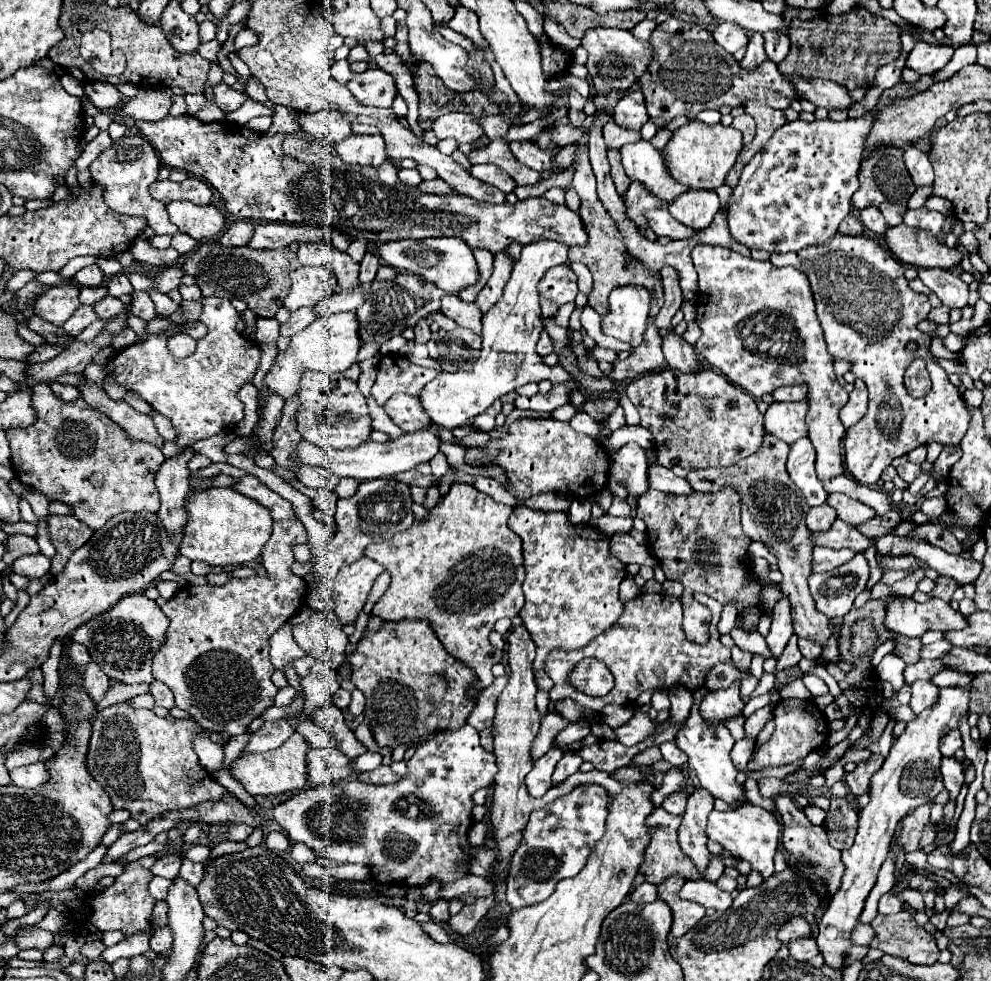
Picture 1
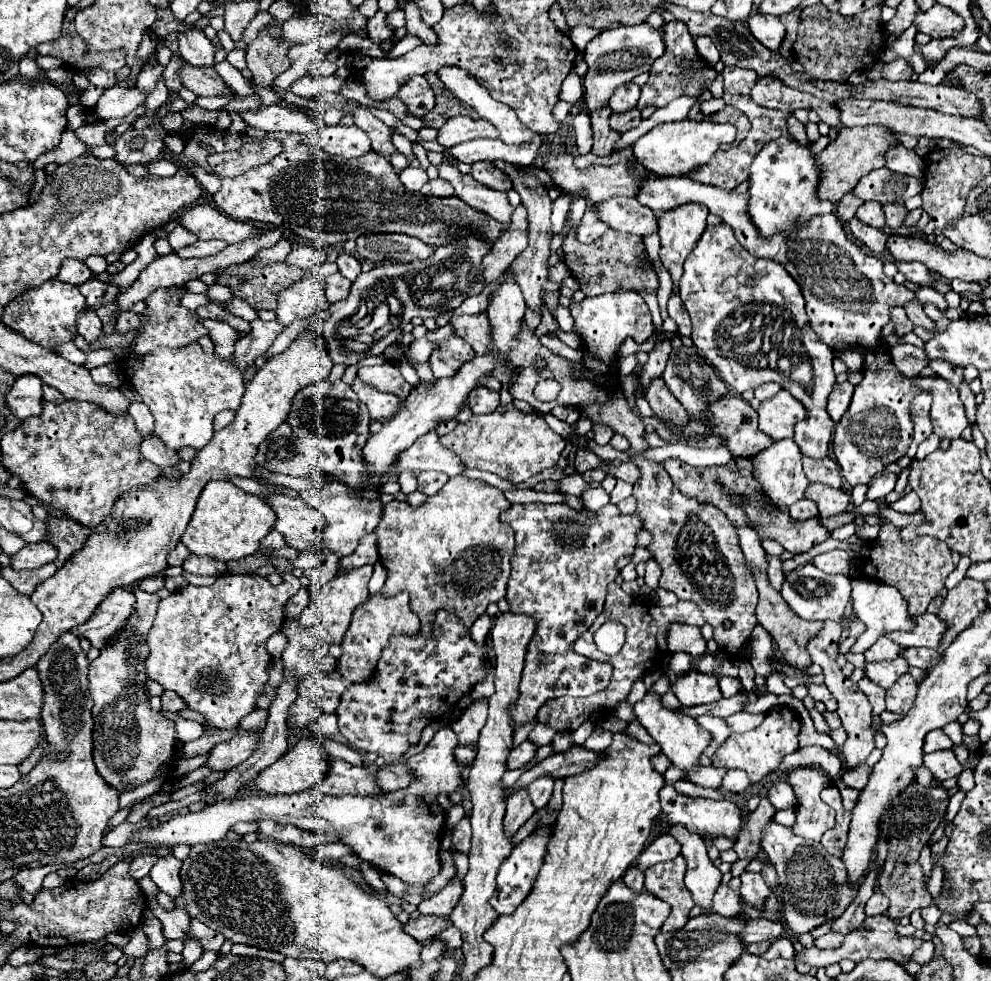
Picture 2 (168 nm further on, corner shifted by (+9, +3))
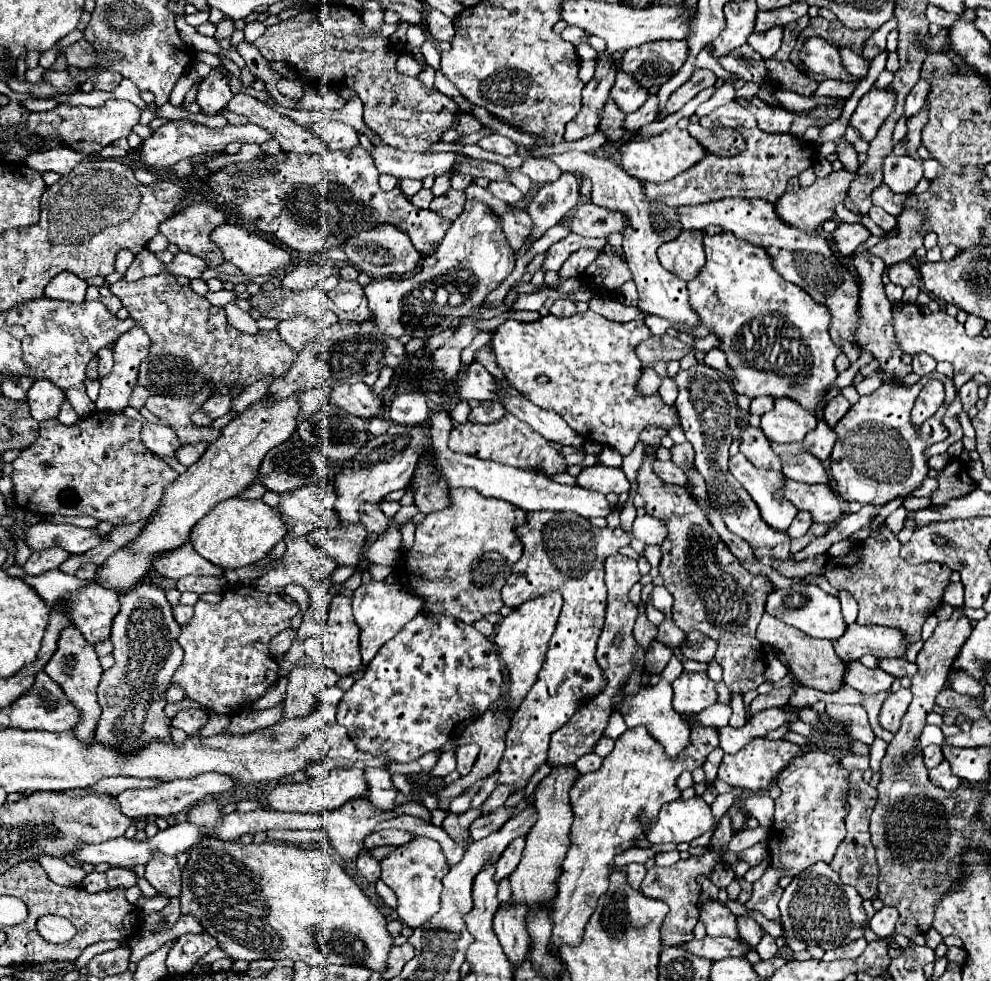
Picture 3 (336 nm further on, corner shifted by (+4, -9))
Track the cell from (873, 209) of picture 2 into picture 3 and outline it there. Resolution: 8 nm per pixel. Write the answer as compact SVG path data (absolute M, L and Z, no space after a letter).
M841 222L833 234L833 240L841 254L853 254L859 248L859 244L863 244L869 236L871 232L863 224Z

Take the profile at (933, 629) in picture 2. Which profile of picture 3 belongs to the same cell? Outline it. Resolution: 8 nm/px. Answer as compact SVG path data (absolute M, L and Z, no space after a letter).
M849 624L847 632L839 638L833 640L835 644L835 652L843 662L851 662L851 660L859 660L865 654L873 654L877 658L905 658L909 642L903 636L903 632L899 632L897 628L889 628L889 626L859 626L859 624Z

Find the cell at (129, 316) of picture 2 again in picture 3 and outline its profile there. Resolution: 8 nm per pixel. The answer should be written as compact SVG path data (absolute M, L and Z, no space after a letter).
M137 326L119 336L113 346L115 366L109 376L101 378L99 398L95 402L97 410L123 412L123 408L127 408L131 390L137 384L139 364L147 356L149 344L149 336Z

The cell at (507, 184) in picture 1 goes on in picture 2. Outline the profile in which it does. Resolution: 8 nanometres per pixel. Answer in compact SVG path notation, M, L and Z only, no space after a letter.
M474 162L472 176L474 176L474 180L478 180L480 184L484 184L488 188L496 188L502 192L508 192L512 188L510 178L502 170L494 168L492 162Z

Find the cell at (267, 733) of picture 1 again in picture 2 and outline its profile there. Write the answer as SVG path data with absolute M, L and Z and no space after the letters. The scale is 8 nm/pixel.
M258 734L252 736L234 736L232 740L218 742L206 760L204 766L212 770L232 770L246 758L250 758L250 752L254 752L258 744Z

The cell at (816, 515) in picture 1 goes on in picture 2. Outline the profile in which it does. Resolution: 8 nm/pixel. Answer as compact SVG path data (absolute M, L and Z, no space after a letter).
M802 498L802 500L798 500L796 504L792 504L792 506L788 508L788 514L790 514L794 520L808 520L808 518L812 518L812 516L818 516L818 508L816 508L816 504L814 504L812 500Z

